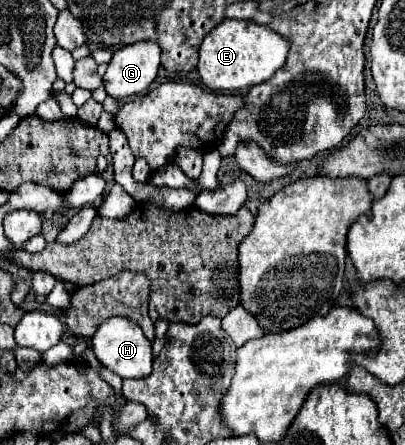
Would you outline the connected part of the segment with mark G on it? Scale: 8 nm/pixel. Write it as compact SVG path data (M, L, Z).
M135 42L119 48L109 62L103 84L109 96L127 98L149 90L161 66L161 48L155 42Z

